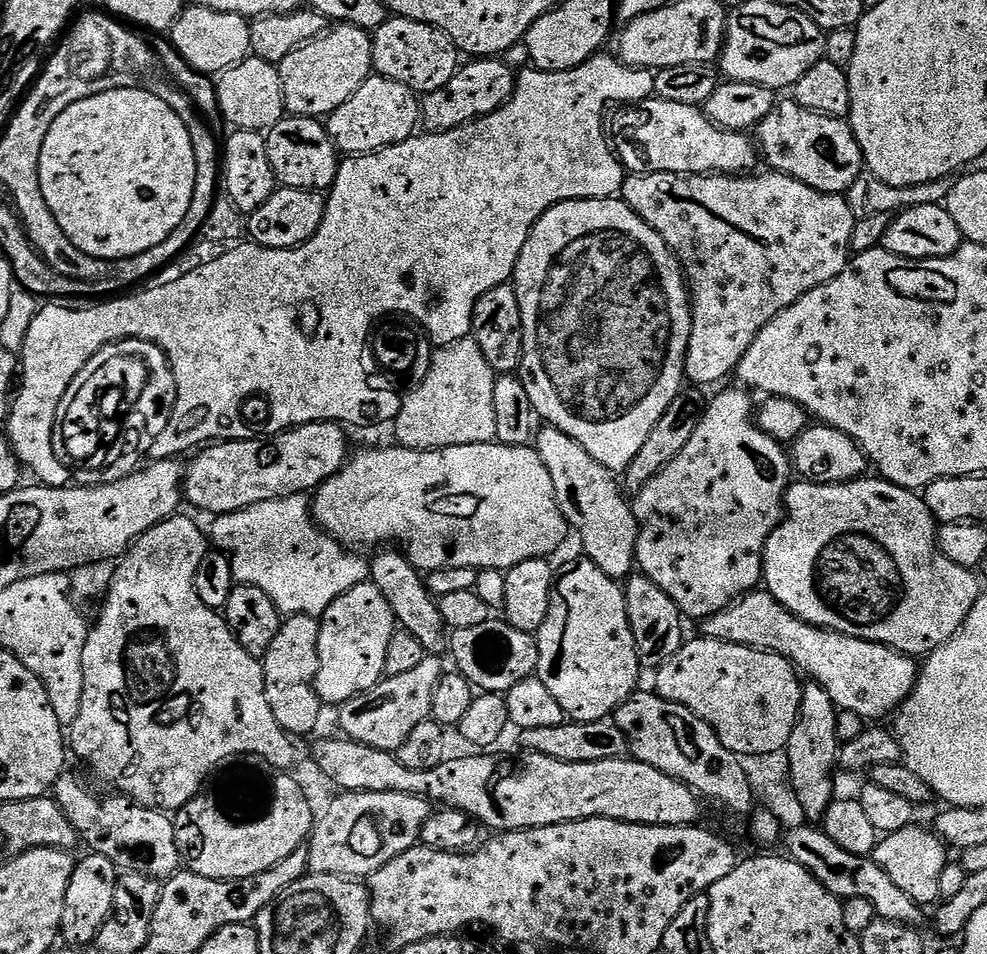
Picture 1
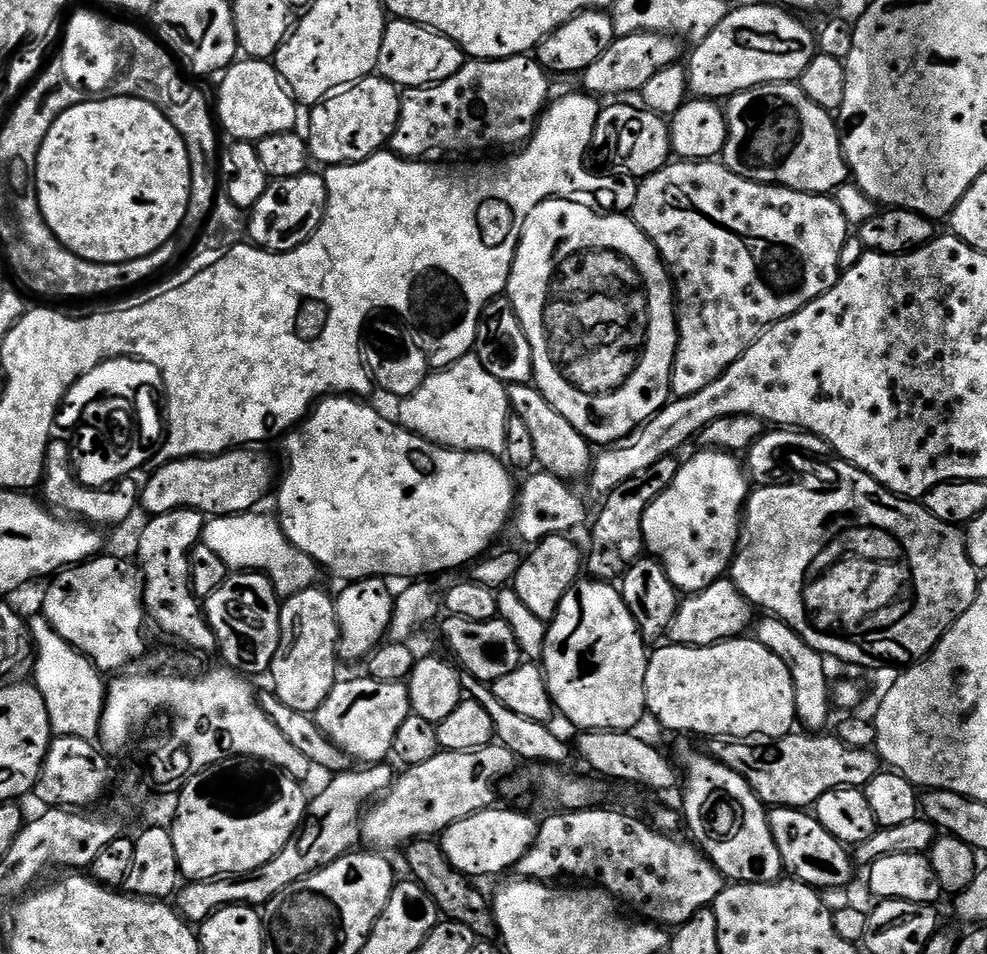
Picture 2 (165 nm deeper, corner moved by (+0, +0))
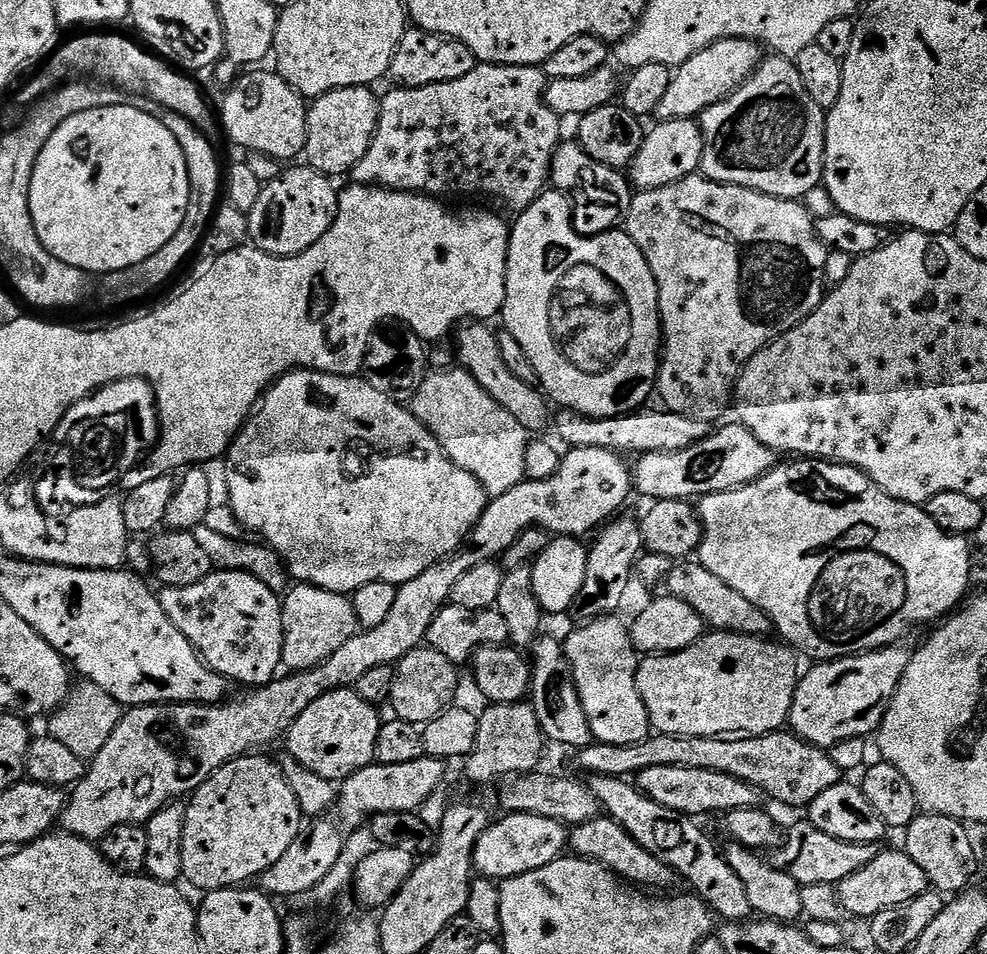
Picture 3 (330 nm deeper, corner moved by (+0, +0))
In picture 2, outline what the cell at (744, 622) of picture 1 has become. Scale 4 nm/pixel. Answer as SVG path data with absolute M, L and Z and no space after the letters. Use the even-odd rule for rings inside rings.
M730 578L715 580L701 592L693 592L681 603L674 614L674 622L668 627L667 639L674 644L685 644L691 648L705 648L721 644L723 640L734 640L745 635L753 627L754 606L738 590Z

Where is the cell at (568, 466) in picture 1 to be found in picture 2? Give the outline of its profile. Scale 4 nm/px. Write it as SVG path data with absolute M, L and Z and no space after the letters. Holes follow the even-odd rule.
M514 384L508 388L508 403L511 411L526 426L526 431L530 433L530 439L534 441L534 454L536 455L536 464L543 471L548 472L551 476L557 476L559 480L577 482L589 475L594 459L593 449L590 447L588 440L546 398L541 394L540 389L532 384Z

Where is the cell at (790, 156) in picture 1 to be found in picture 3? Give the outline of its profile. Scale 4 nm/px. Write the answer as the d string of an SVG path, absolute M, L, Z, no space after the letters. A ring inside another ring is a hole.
M775 54L761 59L760 65L757 66L755 72L744 81L741 88L737 88L735 92L722 102L718 102L714 106L707 108L705 112L700 113L698 123L702 130L702 138L704 139L704 153L702 154L702 162L700 163L700 172L707 179L718 182L719 184L733 184L734 186L742 186L749 188L755 192L762 194L770 194L777 196L783 200L803 201L804 196L822 184L824 178L824 121L826 119L825 109L818 106L818 102L814 102L814 98L810 98L810 94L806 94L806 86L802 86L802 78L798 74L795 63L787 56L777 56Z

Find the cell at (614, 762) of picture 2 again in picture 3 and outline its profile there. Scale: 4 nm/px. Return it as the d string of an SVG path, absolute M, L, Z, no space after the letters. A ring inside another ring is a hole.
M650 766L638 773L638 787L659 805L693 818L701 818L700 816L706 815L707 812L727 814L739 808L755 808L758 804L756 800L758 790L753 784L747 784L730 774L714 770L698 770L682 766Z

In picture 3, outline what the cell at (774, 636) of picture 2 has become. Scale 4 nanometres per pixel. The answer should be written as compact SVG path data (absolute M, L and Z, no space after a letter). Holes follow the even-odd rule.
M699 562L677 563L668 575L666 588L671 595L686 602L686 606L694 606L696 613L713 632L739 632L741 636L764 638L773 631L772 620L761 608L742 598L734 586L726 586L718 574L710 574L710 570L706 570L706 566Z

